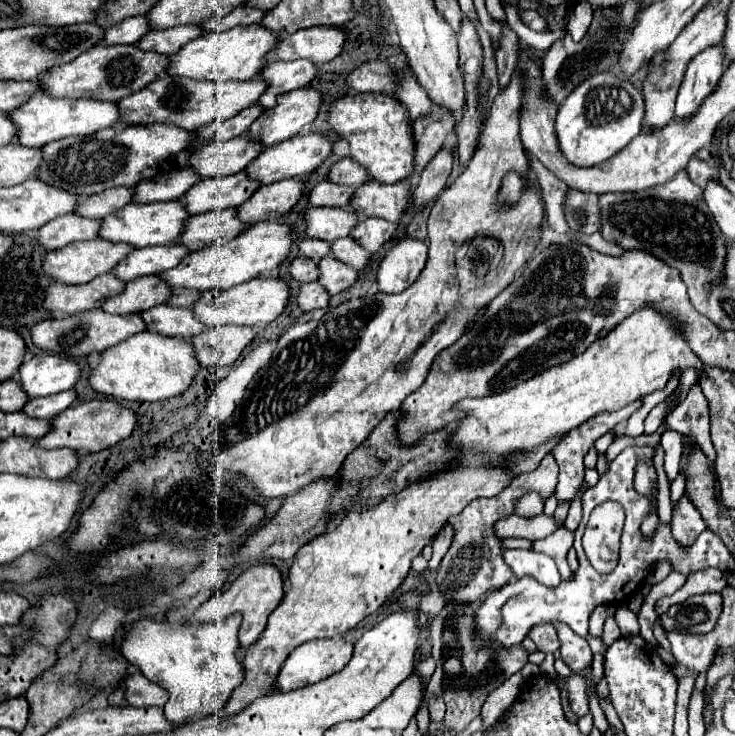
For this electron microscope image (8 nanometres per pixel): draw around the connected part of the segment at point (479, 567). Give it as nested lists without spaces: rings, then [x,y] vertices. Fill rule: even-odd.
[[[547,454],[541,460],[537,470],[515,478],[503,492],[499,492],[493,498],[473,500],[459,516],[453,516],[449,520],[455,530],[455,538],[453,538],[449,552],[443,556],[441,566],[437,568],[437,576],[435,576],[437,588],[447,604],[451,604],[451,602],[473,604],[489,590],[501,588],[503,584],[507,584],[511,580],[513,572],[511,572],[511,568],[507,568],[507,564],[503,560],[503,544],[501,544],[503,538],[499,538],[495,534],[493,526],[495,526],[495,522],[511,516],[515,512],[515,500],[527,492],[539,492],[539,496],[543,496],[543,500],[547,500],[555,492],[557,474],[559,474],[557,462],[551,454]]]

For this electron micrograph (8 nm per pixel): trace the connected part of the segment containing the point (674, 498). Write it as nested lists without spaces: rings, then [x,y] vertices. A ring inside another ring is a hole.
[[[677,476],[677,480],[671,484],[671,508],[675,508],[679,504],[679,500],[683,498],[683,480],[685,476]]]

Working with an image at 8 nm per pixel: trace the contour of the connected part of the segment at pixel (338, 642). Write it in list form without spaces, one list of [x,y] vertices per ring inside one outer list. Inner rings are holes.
[[[321,638],[321,640],[305,642],[301,646],[297,646],[291,652],[291,656],[285,660],[283,668],[277,674],[273,690],[289,692],[289,690],[295,690],[295,688],[301,688],[301,686],[315,684],[315,682],[331,676],[333,672],[339,672],[347,664],[347,660],[351,660],[351,654],[353,654],[353,644],[349,644],[341,638]]]

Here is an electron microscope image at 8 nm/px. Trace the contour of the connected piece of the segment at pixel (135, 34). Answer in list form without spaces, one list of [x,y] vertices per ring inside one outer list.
[[[143,14],[131,16],[131,18],[125,18],[125,20],[113,24],[111,28],[107,28],[103,42],[109,46],[113,46],[113,44],[137,44],[149,30],[151,30],[151,26],[147,24],[147,16],[143,16]]]

